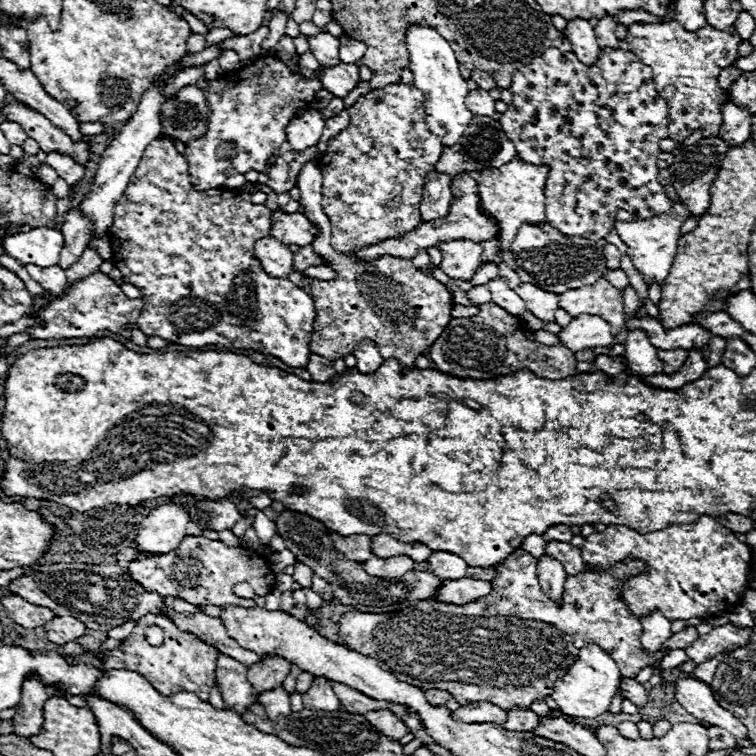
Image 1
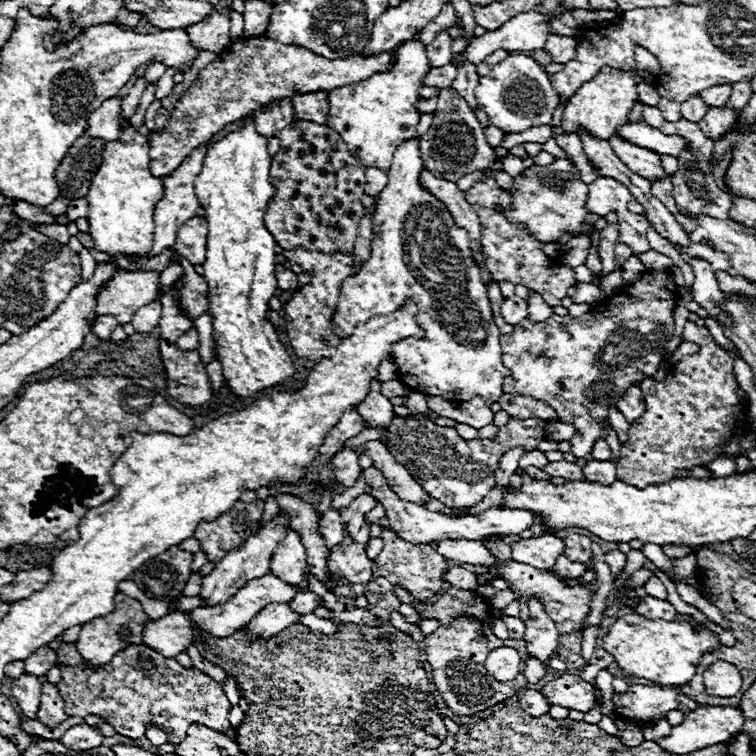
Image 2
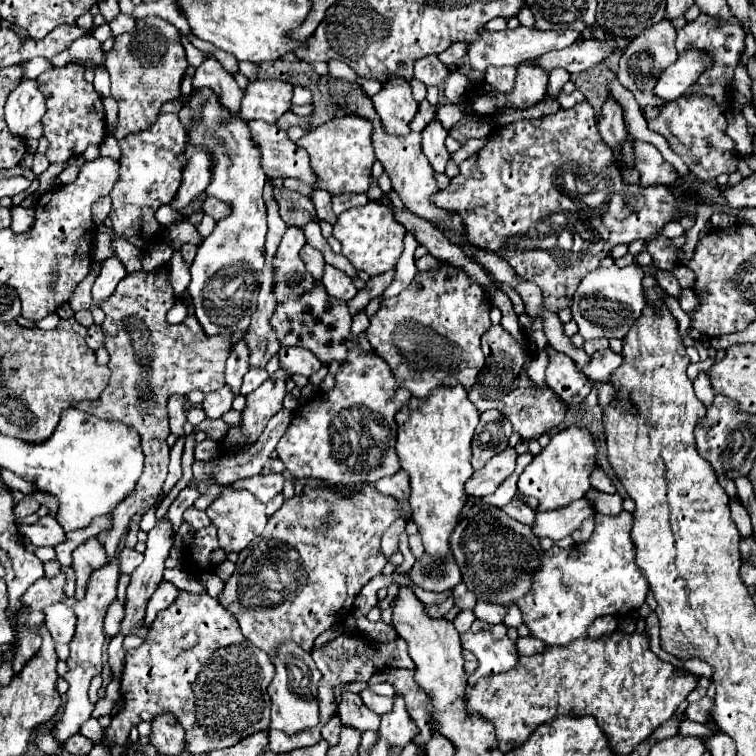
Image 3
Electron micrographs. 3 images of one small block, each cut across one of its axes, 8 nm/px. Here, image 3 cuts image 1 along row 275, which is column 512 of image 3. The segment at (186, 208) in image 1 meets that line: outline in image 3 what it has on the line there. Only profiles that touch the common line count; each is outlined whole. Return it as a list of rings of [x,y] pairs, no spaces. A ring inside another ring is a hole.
[[[580,102],[570,110],[558,110],[556,114],[550,116],[542,116],[542,118],[520,118],[516,122],[510,122],[498,130],[494,130],[492,134],[486,136],[486,144],[484,148],[480,148],[476,154],[472,154],[470,158],[466,158],[460,164],[460,174],[450,182],[450,186],[446,190],[440,190],[438,194],[434,194],[432,202],[436,206],[442,206],[444,210],[454,210],[462,216],[464,220],[464,228],[466,228],[466,236],[468,242],[478,246],[478,248],[486,248],[492,252],[502,254],[502,258],[506,258],[506,262],[510,262],[510,266],[526,280],[534,280],[540,288],[542,288],[542,296],[544,296],[544,306],[552,312],[560,312],[564,308],[570,308],[572,296],[580,284],[580,280],[590,272],[596,270],[600,266],[600,260],[606,258],[614,246],[618,244],[630,244],[632,240],[650,240],[652,236],[656,236],[656,232],[668,224],[668,222],[678,222],[682,218],[696,218],[696,208],[698,208],[698,194],[676,194],[668,188],[668,186],[652,186],[652,188],[642,188],[642,186],[626,186],[622,182],[622,174],[618,170],[618,166],[614,166],[614,154],[610,154],[610,146],[606,146],[606,142],[602,142],[602,136],[598,134],[598,126],[596,126],[596,118],[594,118],[594,110],[588,102]],[[580,228],[584,228],[586,232],[590,232],[592,238],[584,238],[580,234]]]

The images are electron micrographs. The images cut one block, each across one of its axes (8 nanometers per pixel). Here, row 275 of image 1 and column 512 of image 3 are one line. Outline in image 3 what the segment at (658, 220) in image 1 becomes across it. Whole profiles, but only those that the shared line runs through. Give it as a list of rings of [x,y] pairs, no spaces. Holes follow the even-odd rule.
[[[474,620],[472,628],[466,634],[460,634],[462,648],[470,650],[478,658],[476,672],[468,678],[468,684],[476,684],[478,678],[486,678],[496,672],[512,670],[518,664],[516,642],[506,634],[504,624],[488,624]]]

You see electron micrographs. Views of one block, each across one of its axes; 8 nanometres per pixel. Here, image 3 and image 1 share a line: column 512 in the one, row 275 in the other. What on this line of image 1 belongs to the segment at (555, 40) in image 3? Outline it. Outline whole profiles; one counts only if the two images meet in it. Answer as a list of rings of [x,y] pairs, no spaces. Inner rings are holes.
[[[30,264],[30,266],[26,266],[26,270],[28,270],[30,278],[32,278],[36,284],[40,284],[46,292],[60,294],[60,292],[66,288],[66,274],[64,274],[64,270],[62,270],[58,264],[46,266],[46,268]]]

